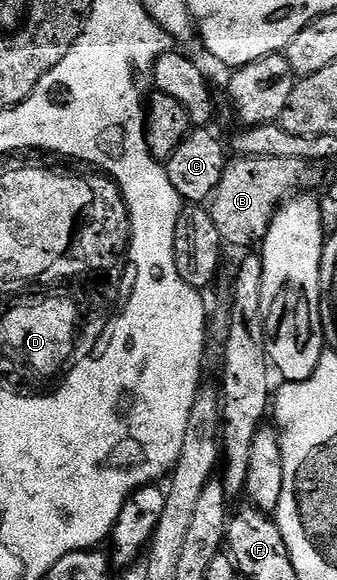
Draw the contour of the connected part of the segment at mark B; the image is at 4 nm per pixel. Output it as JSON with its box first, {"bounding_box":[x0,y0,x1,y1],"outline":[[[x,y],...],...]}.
{"bounding_box":[207,157,304,246],"outline":[[[236,157],[224,166],[224,174],[211,195],[207,211],[218,227],[218,235],[225,246],[259,246],[266,231],[280,210],[280,206],[301,188],[304,173],[298,159],[262,159],[261,157]]]}

